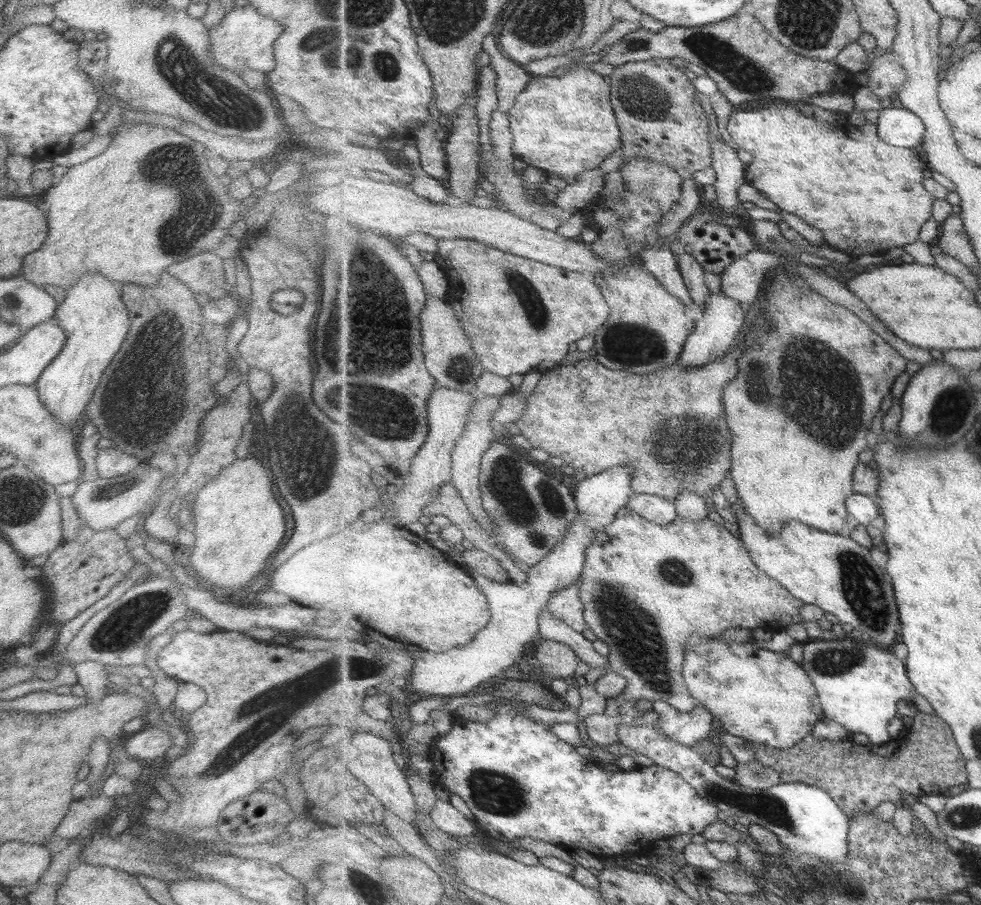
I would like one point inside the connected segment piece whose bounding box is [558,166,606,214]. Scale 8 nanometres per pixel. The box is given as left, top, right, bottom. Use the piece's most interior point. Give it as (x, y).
(575, 197)

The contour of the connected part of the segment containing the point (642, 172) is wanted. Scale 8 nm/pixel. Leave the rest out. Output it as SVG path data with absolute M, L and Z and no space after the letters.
M636 157L624 163L621 172L628 191L658 199L664 214L683 197L685 178L672 165Z

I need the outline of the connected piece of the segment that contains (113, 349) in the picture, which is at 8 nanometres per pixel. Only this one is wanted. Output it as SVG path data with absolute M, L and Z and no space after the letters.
M84 274L76 286L67 290L66 298L58 304L54 319L66 338L61 351L40 373L34 387L40 402L48 409L56 423L72 429L82 416L86 404L94 396L105 368L120 350L129 333L131 320L121 299L120 284L101 274Z

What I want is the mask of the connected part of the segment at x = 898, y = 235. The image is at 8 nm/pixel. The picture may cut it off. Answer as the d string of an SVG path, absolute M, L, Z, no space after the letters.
M769 103L762 109L754 109L751 111L738 111L729 118L727 124L729 134L737 145L746 151L749 151L754 156L754 161L747 165L748 184L756 187L758 190L764 192L767 197L774 202L779 208L789 211L790 213L800 217L810 226L814 226L821 230L824 234L824 240L831 246L852 255L855 259L864 255L880 255L887 254L894 256L900 252L900 248L914 244L921 240L921 234L924 228L934 216L935 200L937 199L925 185L926 174L924 168L930 168L929 162L924 162L918 153L914 152L912 148L897 147L896 145L888 144L883 137L879 135L879 125L869 123L867 128L860 128L849 126L848 123L842 125L830 123L828 121L818 120L818 118L811 118L804 114L804 110L800 105L795 103Z

